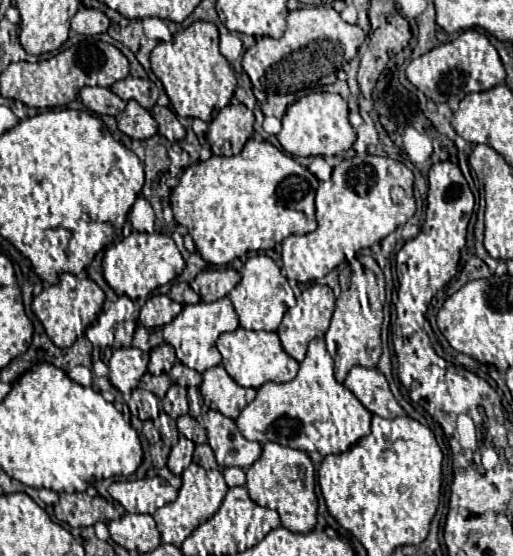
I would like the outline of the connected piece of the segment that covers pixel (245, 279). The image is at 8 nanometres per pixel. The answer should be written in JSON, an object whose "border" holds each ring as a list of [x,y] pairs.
{"border":[[[254,256],[242,268],[240,284],[230,292],[230,300],[240,318],[240,326],[246,330],[264,330],[276,332],[282,316],[288,308],[296,304],[296,297],[288,280],[282,276],[276,262],[268,256]]]}

